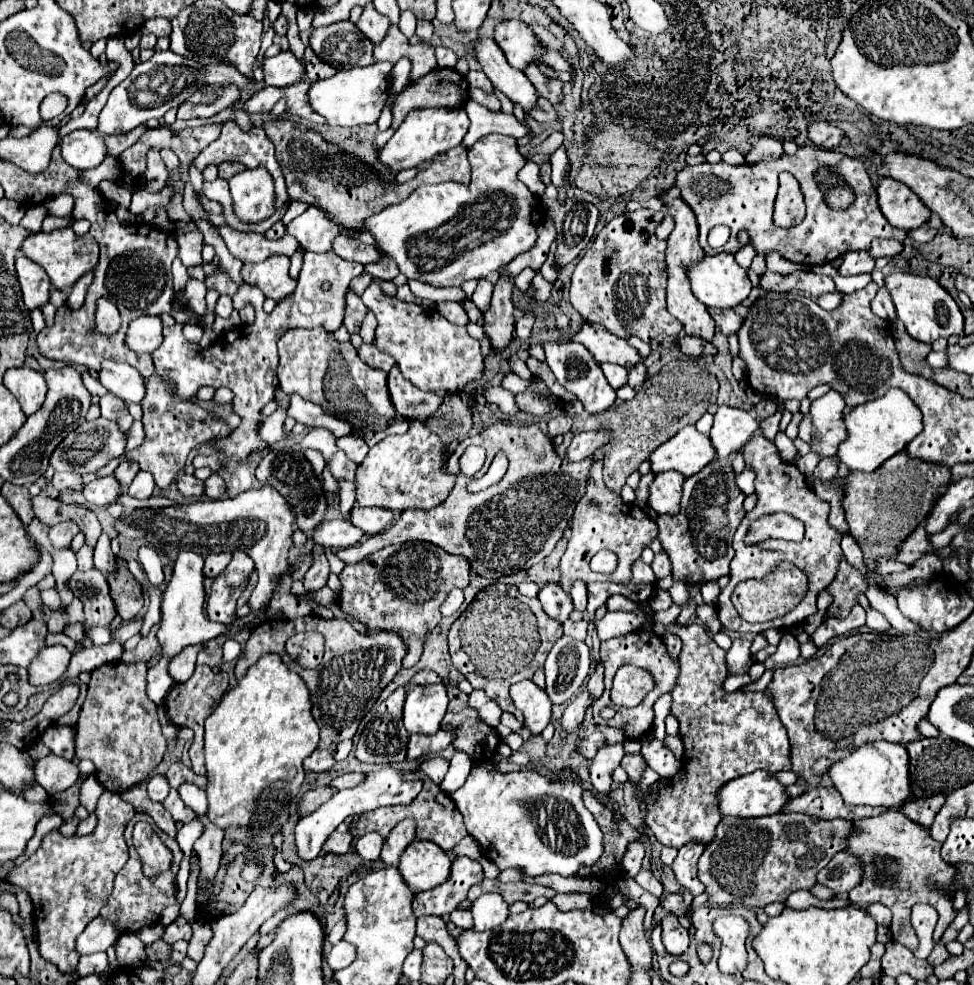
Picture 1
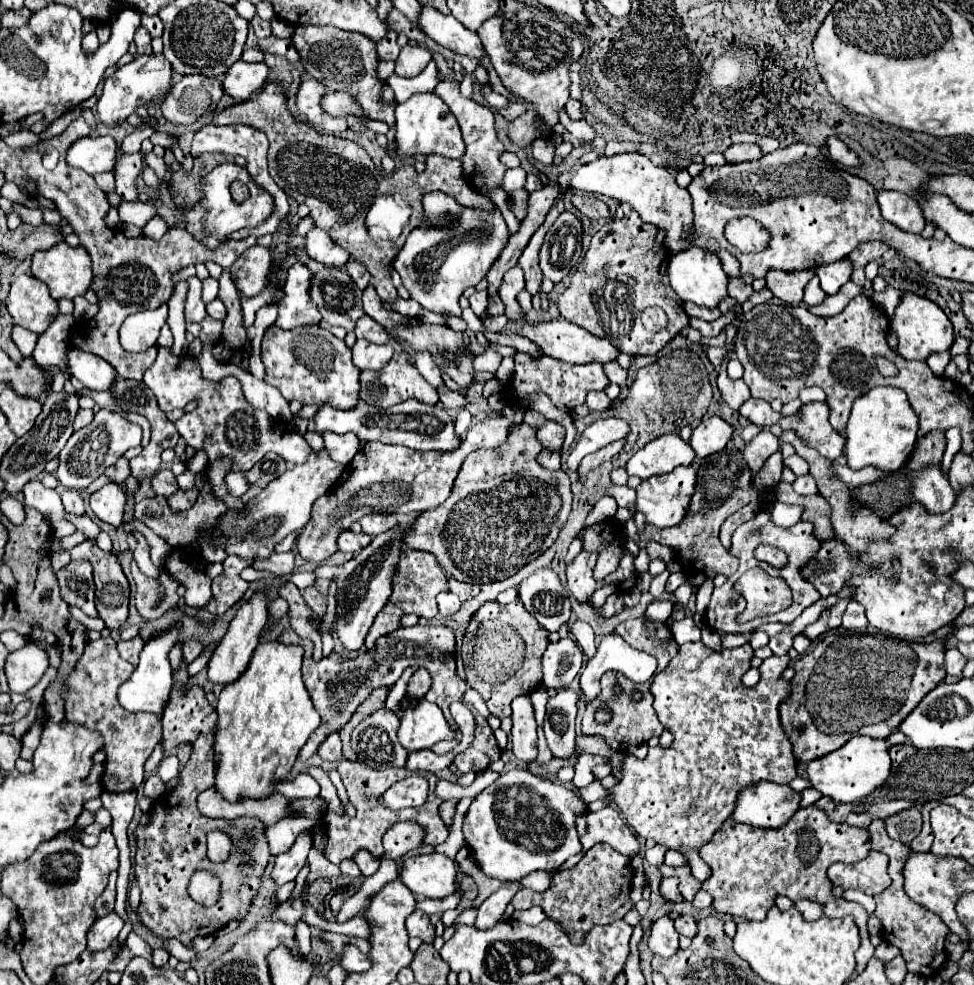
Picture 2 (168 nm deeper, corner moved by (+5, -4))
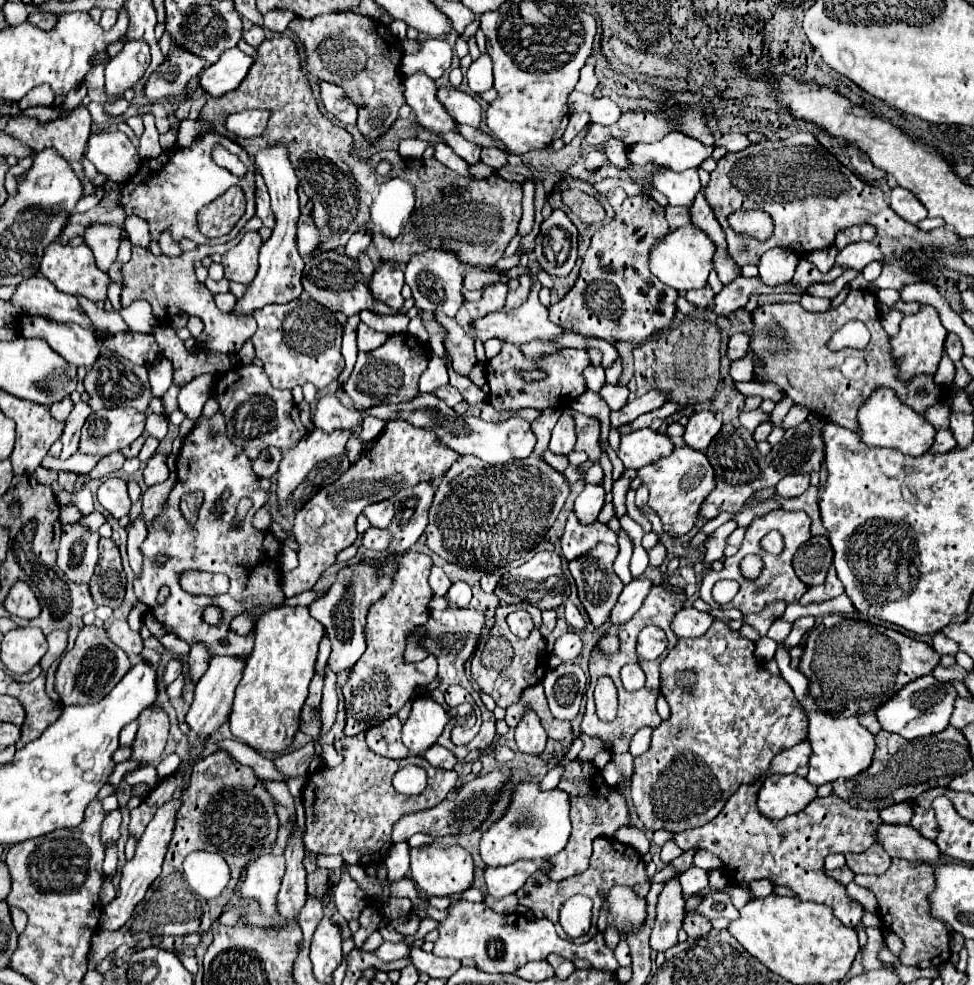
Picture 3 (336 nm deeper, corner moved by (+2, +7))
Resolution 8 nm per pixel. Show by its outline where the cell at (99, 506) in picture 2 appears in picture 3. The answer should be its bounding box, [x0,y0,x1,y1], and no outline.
[97,476,131,520]

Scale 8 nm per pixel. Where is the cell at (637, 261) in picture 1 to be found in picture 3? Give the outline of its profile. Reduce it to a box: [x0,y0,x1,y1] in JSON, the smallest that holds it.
[549,194,679,344]

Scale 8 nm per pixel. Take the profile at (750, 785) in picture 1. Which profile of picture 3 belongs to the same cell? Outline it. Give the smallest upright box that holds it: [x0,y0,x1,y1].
[757,774,817,820]

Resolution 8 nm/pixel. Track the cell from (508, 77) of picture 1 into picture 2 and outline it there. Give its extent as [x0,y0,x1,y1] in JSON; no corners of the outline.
[416,5,486,61]

